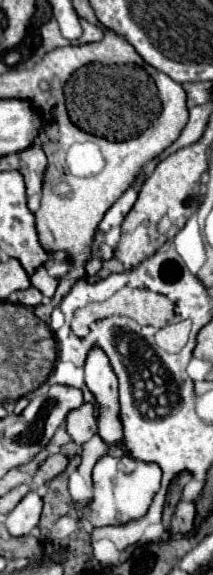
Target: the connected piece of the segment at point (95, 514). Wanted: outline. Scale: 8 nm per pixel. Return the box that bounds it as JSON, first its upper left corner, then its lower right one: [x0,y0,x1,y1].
[83,455,161,527]

